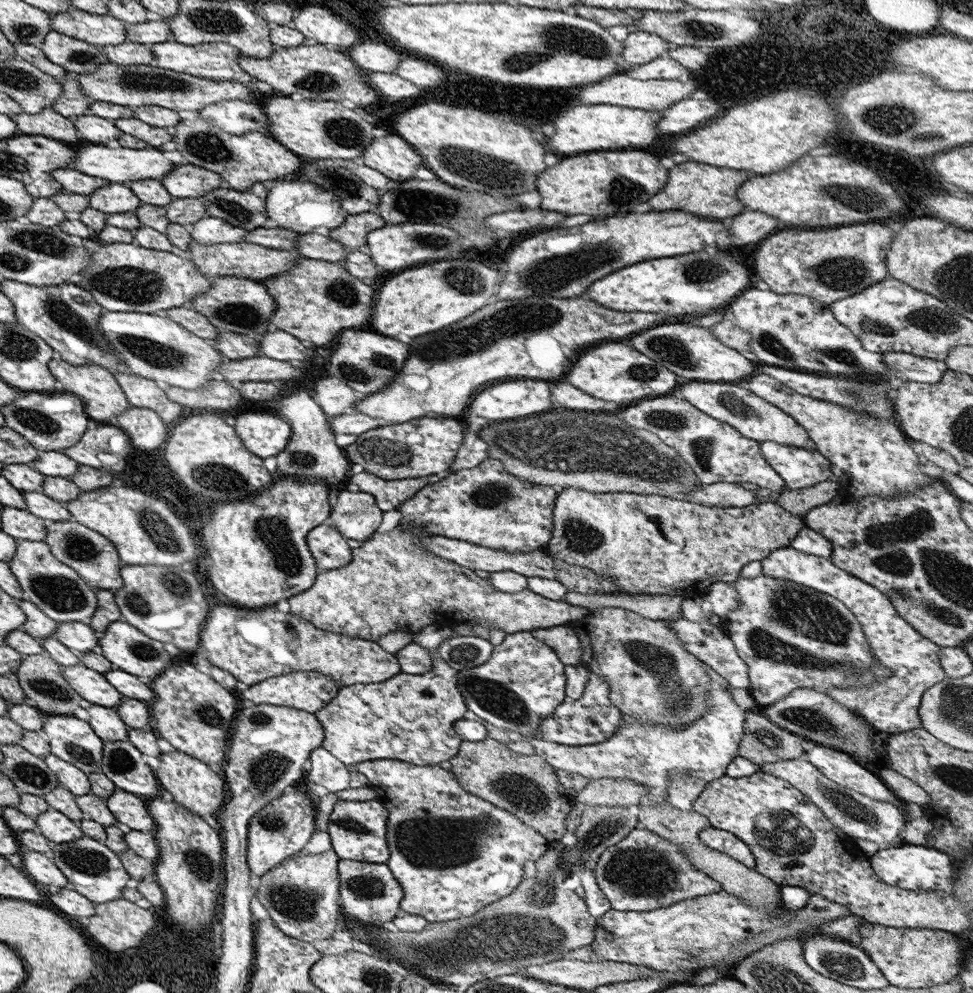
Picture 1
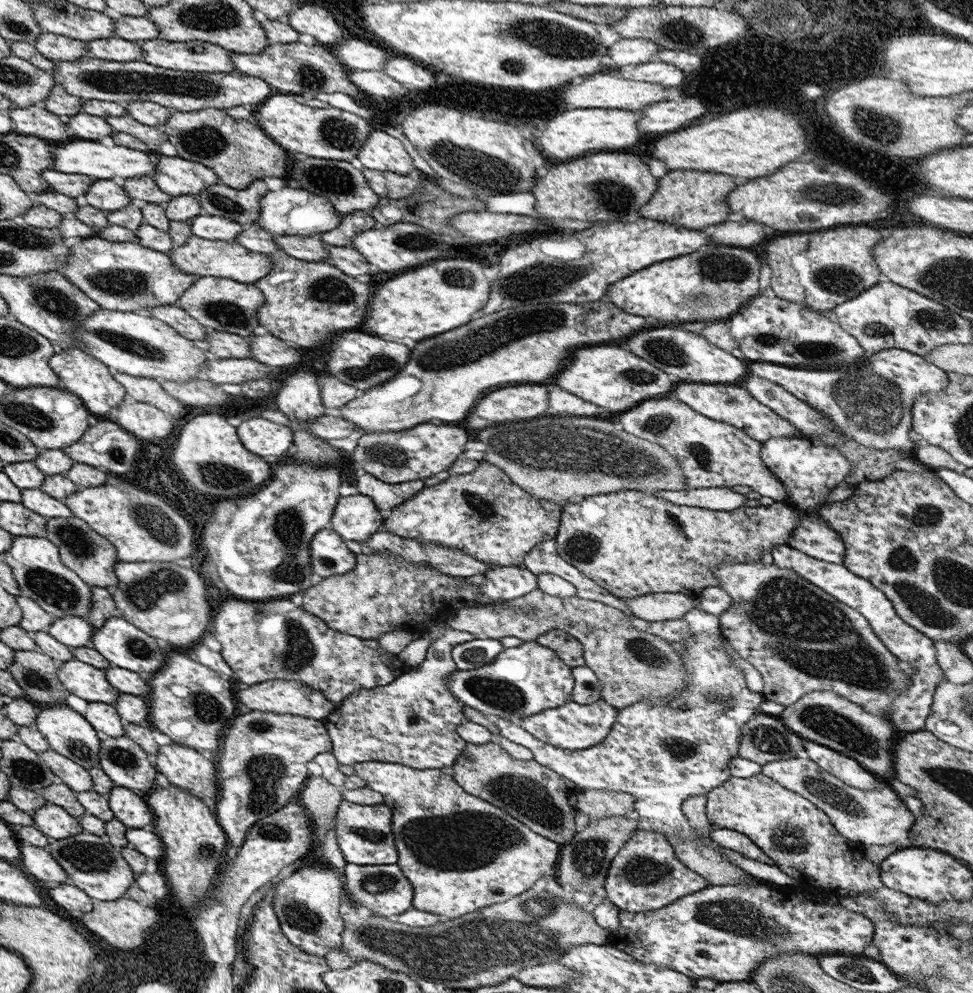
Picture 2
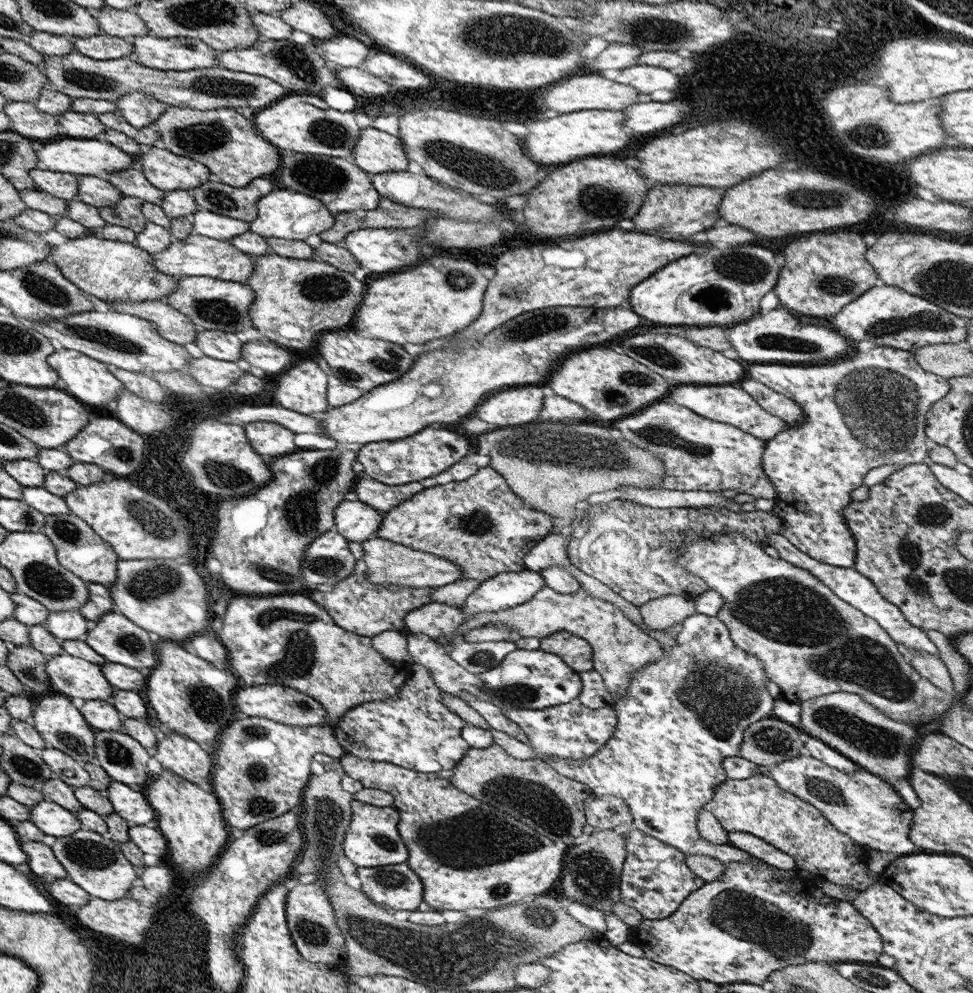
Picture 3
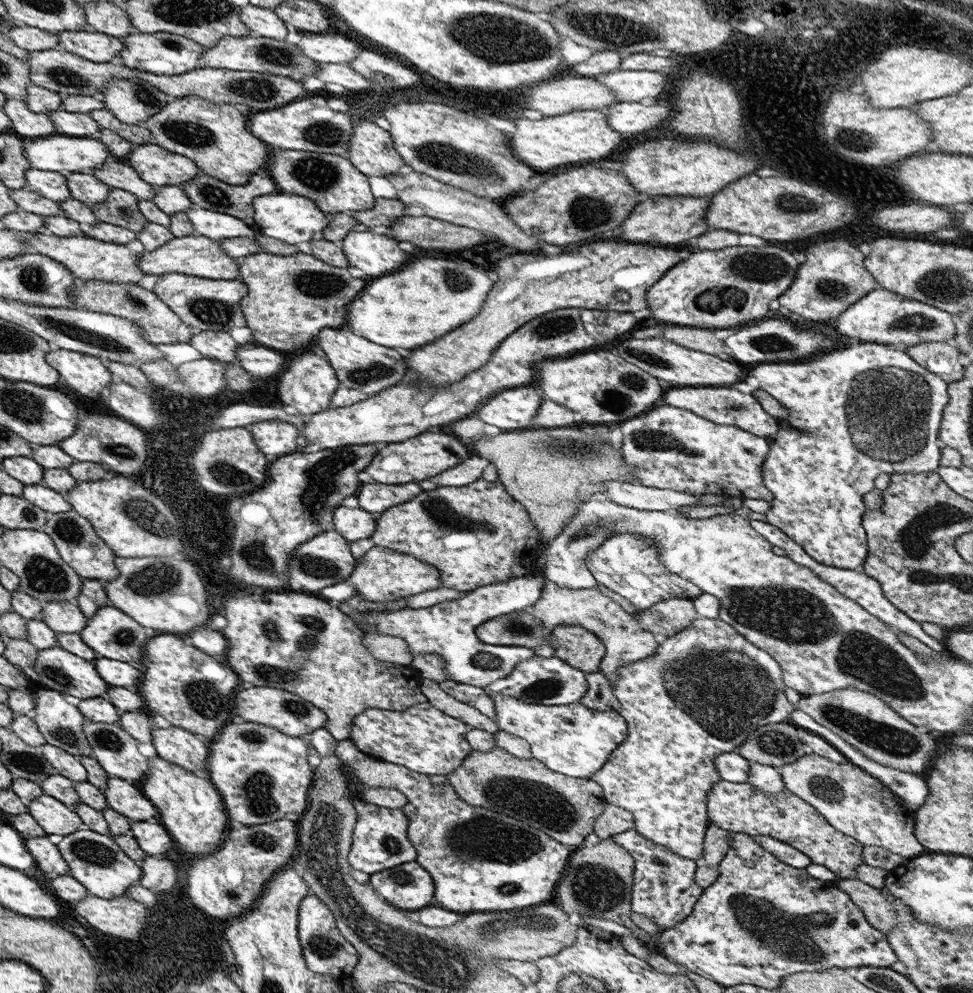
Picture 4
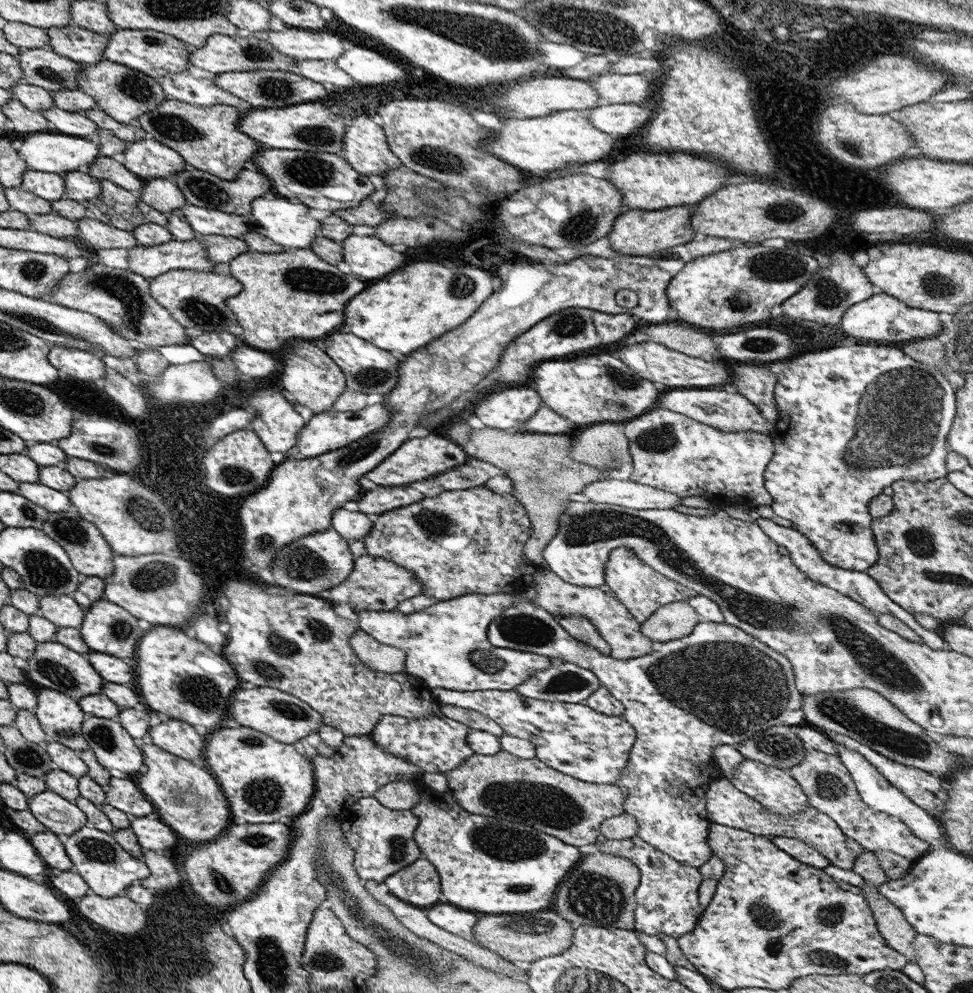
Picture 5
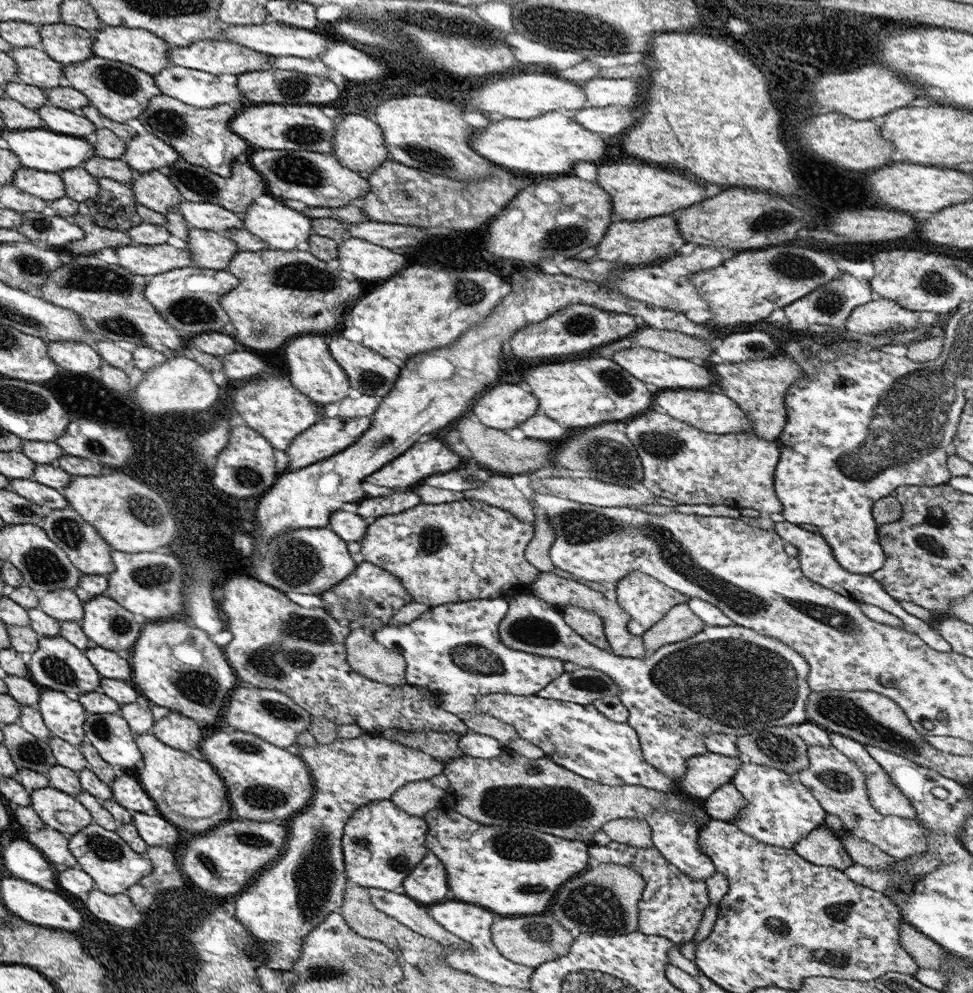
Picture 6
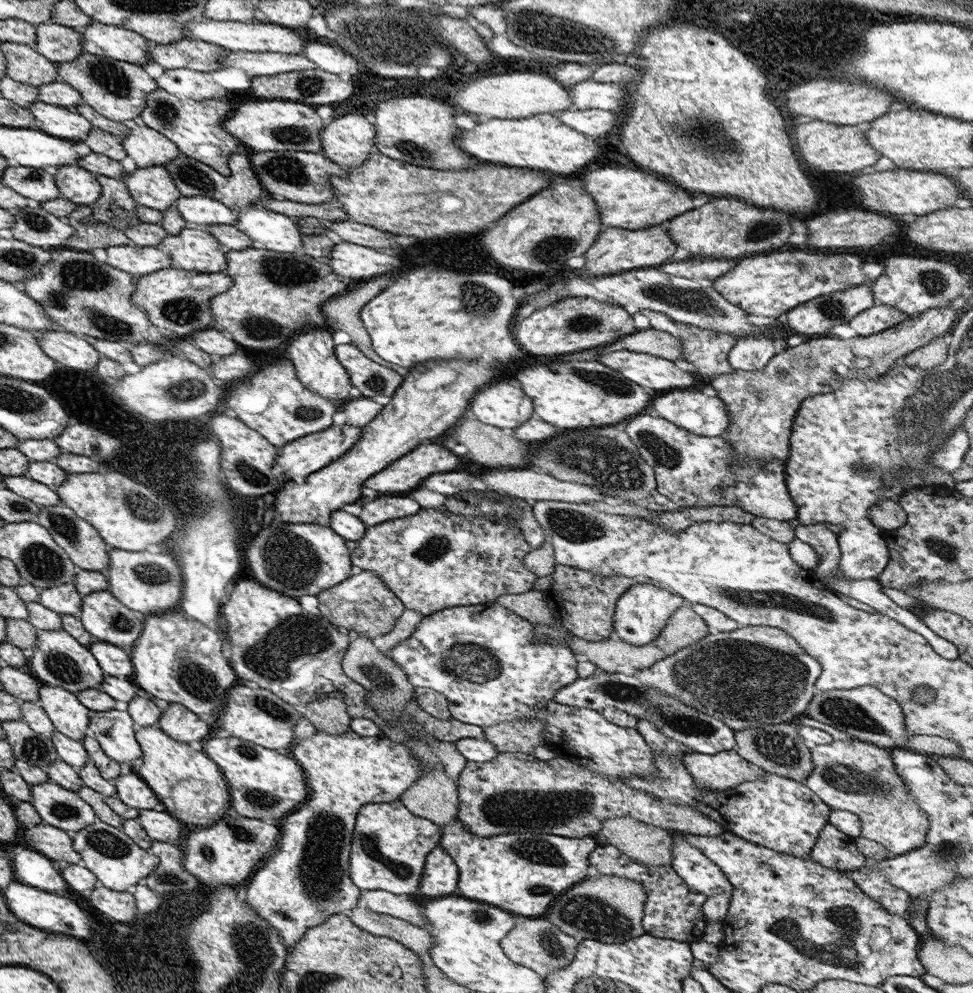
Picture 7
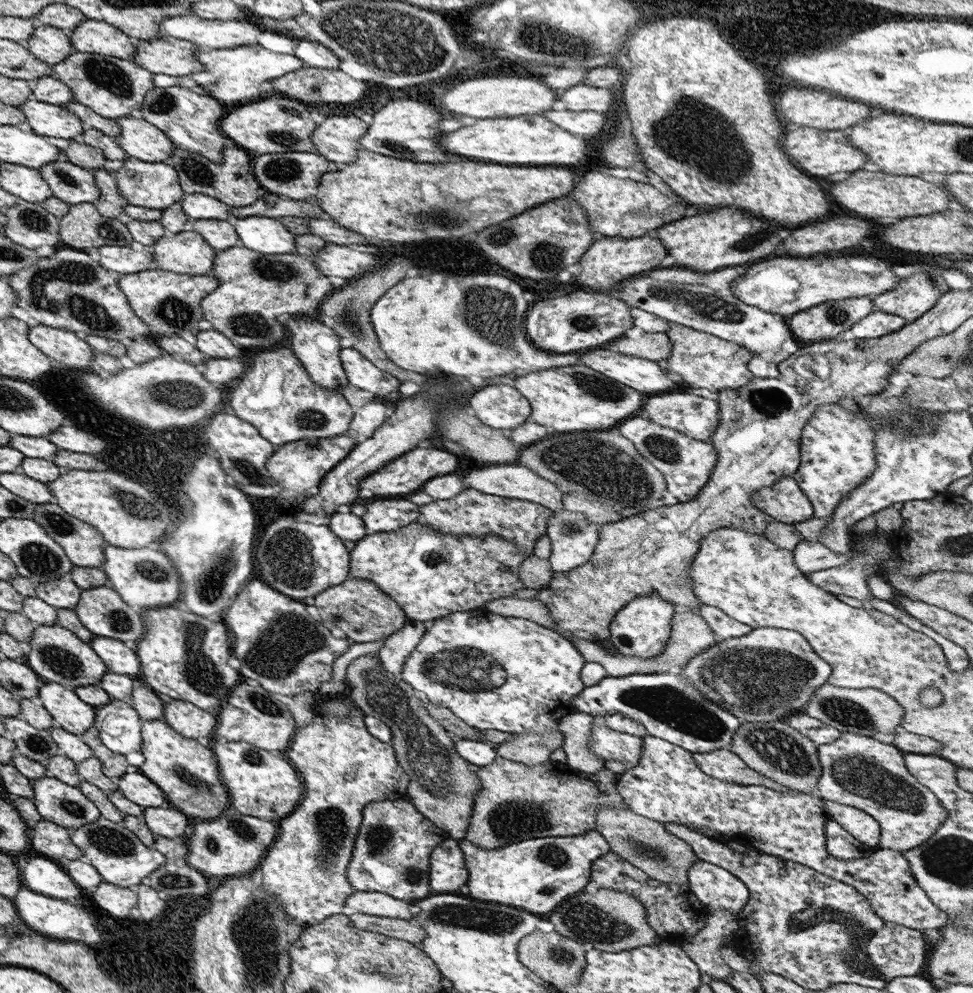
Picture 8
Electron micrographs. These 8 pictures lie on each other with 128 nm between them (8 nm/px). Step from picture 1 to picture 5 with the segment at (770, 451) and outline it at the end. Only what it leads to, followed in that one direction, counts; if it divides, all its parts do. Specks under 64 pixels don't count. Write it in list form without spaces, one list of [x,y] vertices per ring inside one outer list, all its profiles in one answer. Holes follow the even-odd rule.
[[[847,344],[824,349],[821,352],[810,352],[805,356],[782,359],[781,361],[767,363],[774,376],[772,397],[776,402],[777,418],[774,428],[769,432],[773,443],[773,457],[763,471],[764,488],[772,498],[769,508],[773,515],[788,520],[793,525],[792,530],[802,534],[819,556],[831,566],[851,571],[866,571],[877,560],[877,549],[871,532],[872,517],[868,514],[868,502],[875,496],[882,494],[883,488],[891,486],[899,480],[927,482],[939,478],[946,478],[948,472],[945,467],[945,456],[949,451],[946,436],[955,414],[955,388],[942,375],[937,368],[921,364],[909,358],[902,349],[887,345],[859,345]]]

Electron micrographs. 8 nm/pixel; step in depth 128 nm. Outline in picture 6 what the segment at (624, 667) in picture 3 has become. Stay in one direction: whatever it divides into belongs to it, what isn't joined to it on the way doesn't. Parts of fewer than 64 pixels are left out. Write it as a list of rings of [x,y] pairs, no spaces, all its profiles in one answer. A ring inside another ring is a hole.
[[[542,572],[535,577],[530,594],[550,606],[556,605],[557,608],[569,605],[594,612],[601,619],[603,632],[613,655],[627,657],[628,659],[642,659],[646,655],[645,648],[642,645],[642,637],[635,636],[627,630],[628,614],[616,603],[612,595],[595,592],[595,590],[591,590],[581,583],[561,578],[551,572]]]

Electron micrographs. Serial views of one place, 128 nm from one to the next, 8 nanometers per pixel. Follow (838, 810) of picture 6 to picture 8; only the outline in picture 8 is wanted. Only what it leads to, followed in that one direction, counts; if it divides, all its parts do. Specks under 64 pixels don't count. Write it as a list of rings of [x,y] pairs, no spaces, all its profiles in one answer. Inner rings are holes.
[[[857,733],[840,734],[837,740],[816,747],[820,764],[818,796],[866,812],[879,825],[877,848],[901,853],[923,844],[947,819],[935,795],[904,767],[902,754],[887,741]]]

